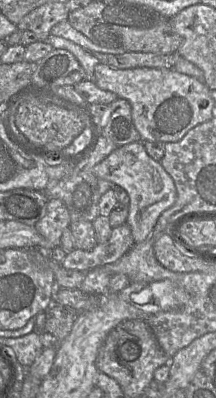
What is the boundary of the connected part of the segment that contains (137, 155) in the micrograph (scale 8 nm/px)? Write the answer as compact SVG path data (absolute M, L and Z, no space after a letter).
M142 141L117 147L94 167L93 172L98 179L105 179L127 192L130 203L126 223L130 226L135 244L146 240L161 213L176 200L177 192L172 177L160 162L147 154Z

